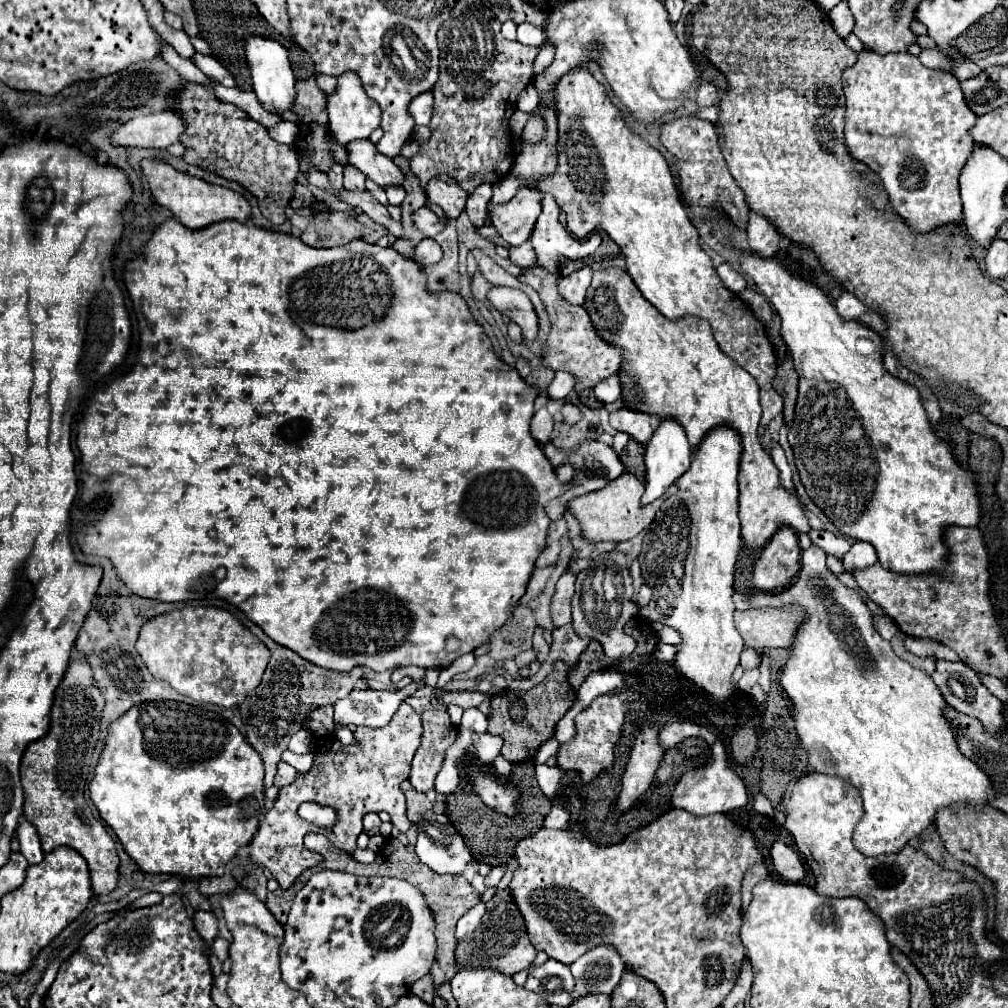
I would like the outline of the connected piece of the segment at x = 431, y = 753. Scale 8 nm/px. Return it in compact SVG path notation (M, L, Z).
M445 709L425 711L421 719L423 719L423 737L411 761L409 783L413 785L413 789L427 793L429 789L433 789L435 775L443 765L445 749L457 737L457 727L449 721L449 715Z

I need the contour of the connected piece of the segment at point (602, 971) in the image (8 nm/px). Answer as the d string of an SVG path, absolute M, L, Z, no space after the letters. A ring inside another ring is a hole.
M609 943L597 945L569 967L575 979L573 1001L585 995L611 995L625 971L617 949Z

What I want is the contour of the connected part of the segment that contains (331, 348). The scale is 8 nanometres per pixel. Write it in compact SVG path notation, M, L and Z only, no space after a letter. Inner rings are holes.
M177 219L163 221L149 243L143 247L141 255L137 255L133 261L129 261L123 269L123 283L129 291L129 297L133 301L133 309L137 313L139 321L139 353L133 363L133 367L127 371L127 375L121 375L119 379L109 381L105 387L101 387L93 399L84 402L81 406L81 416L77 423L77 447L81 453L79 460L80 470L75 470L79 488L83 493L79 495L78 505L71 511L71 522L80 525L76 531L76 540L85 555L95 557L107 557L113 561L113 567L117 567L117 575L121 581L125 581L127 589L139 597L145 599L157 599L165 603L177 603L187 599L203 599L203 597L221 597L227 603L241 609L255 625L259 625L267 637L277 641L279 645L293 649L301 659L323 667L323 669L335 669L335 671L351 671L353 667L369 667L373 671L391 671L405 665L417 665L417 667L449 667L459 655L471 653L475 647L489 641L491 633L497 631L511 615L513 607L519 603L519 599L525 593L525 585L535 569L535 559L545 547L547 527L549 519L545 515L545 505L551 497L557 497L565 493L571 483L563 485L557 481L555 471L545 457L541 445L531 437L529 433L529 421L533 417L533 403L537 399L537 391L527 385L519 373L505 365L499 357L495 357L489 337L483 333L483 327L475 323L471 317L463 297L457 293L429 293L425 291L425 273L415 261L409 261L401 257L391 247L383 249L379 245L369 245L365 241L351 241L343 247L333 249L315 249L305 245L301 239L287 235L287 233L273 233L255 225L239 223L239 221L223 221L209 225L199 231L189 231L183 227ZM145 325L151 331L153 341L145 341ZM503 407L509 407L509 413L503 411ZM457 637L461 641L459 649L449 653L445 651L445 639Z

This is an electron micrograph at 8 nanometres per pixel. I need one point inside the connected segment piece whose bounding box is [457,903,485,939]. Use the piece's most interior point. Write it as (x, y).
(468, 923)

